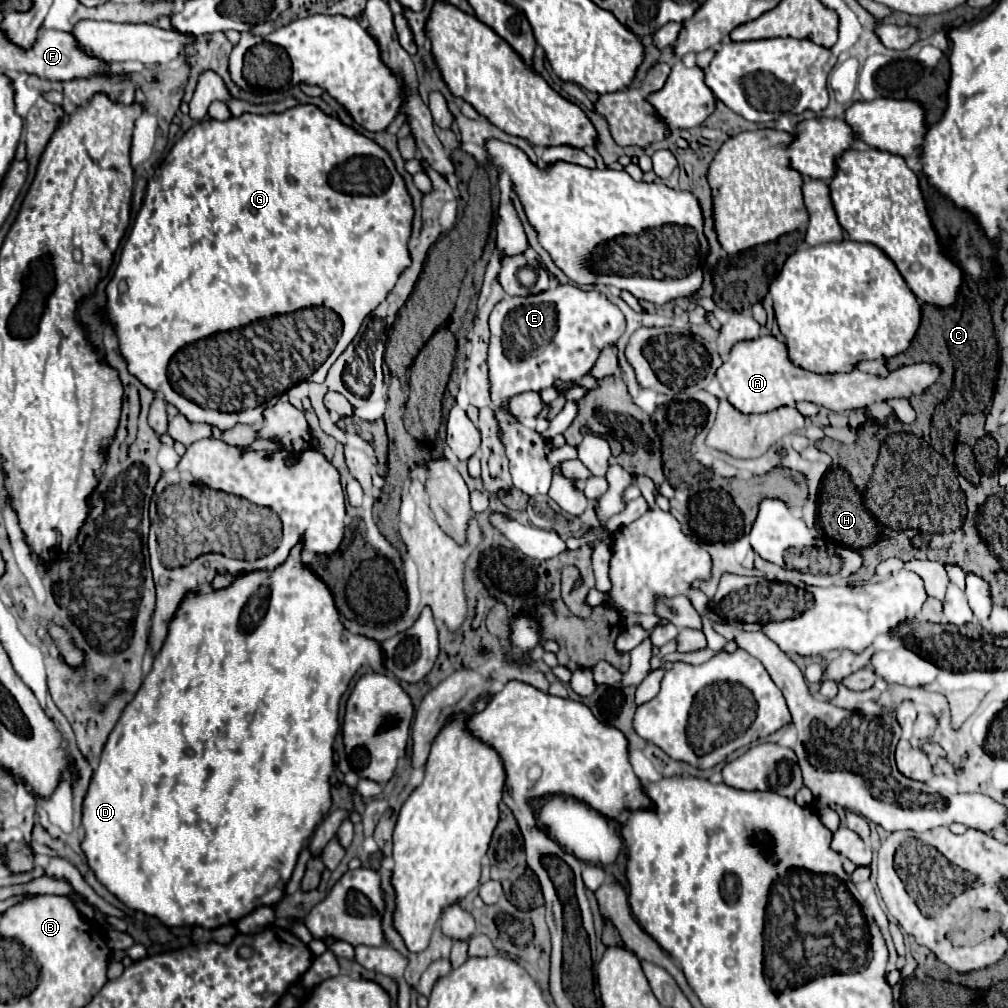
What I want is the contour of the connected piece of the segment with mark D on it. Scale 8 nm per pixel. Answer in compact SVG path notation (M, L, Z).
M301 546L293 548L289 560L273 572L251 572L233 580L225 590L211 590L209 594L185 596L173 622L169 636L155 658L153 670L145 676L135 698L125 706L103 748L97 770L93 772L87 796L83 800L83 840L81 850L87 856L97 880L127 908L139 910L157 918L167 928L173 926L201 926L213 930L225 924L239 922L259 906L275 906L283 900L285 888L295 870L299 852L331 808L330 776L334 771L334 742L339 730L339 700L347 690L351 678L361 666L373 670L383 668L383 650L379 642L353 636L339 620L329 588L299 560Z

